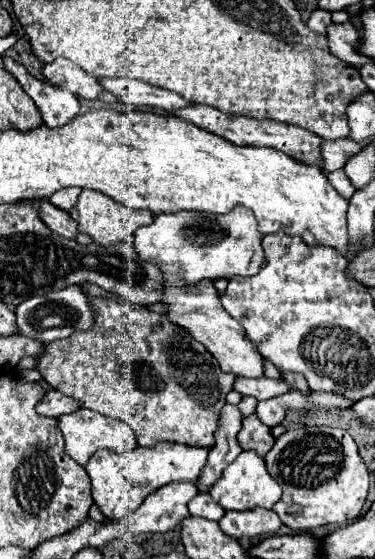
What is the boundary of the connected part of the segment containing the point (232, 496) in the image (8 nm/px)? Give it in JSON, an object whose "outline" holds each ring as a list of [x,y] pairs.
{"outline":[[[241,452],[221,474],[221,478],[209,488],[211,498],[221,504],[225,510],[249,510],[255,506],[271,508],[281,498],[281,488],[269,476],[265,468],[265,458],[257,456],[257,452]]]}

